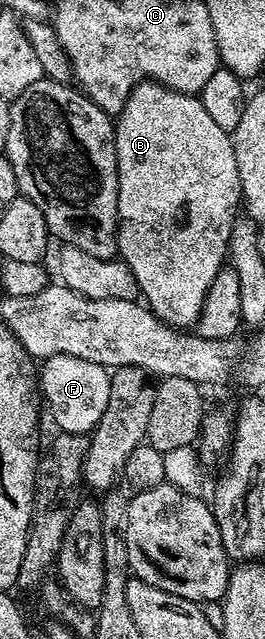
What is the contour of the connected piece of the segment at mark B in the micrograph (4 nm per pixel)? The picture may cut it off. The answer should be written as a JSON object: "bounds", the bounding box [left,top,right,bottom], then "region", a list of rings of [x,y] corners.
{"bounds":[115,82,243,330],"region":[[[144,82],[135,85],[131,89],[129,98],[125,102],[122,112],[118,113],[115,125],[115,149],[117,150],[117,178],[119,189],[117,190],[117,210],[119,211],[119,250],[118,255],[132,271],[139,287],[142,299],[157,318],[161,319],[170,328],[187,330],[198,325],[199,315],[203,309],[205,298],[217,278],[217,274],[225,266],[229,251],[229,234],[233,230],[235,217],[240,215],[243,203],[243,191],[241,190],[241,178],[237,174],[237,158],[233,158],[233,146],[228,132],[213,122],[200,97],[190,92],[178,92],[167,88],[164,84]]]}

